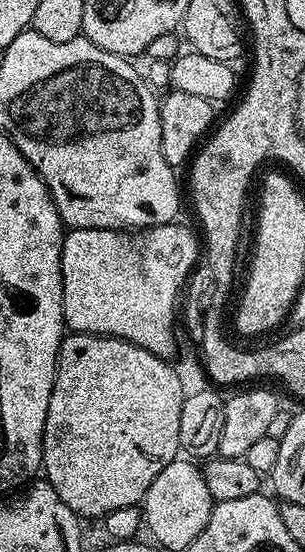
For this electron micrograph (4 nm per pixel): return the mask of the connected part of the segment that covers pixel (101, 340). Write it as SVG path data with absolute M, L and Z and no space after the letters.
M79 333L65 334L64 340L60 342L60 352L56 362L56 376L54 377L54 389L50 393L50 409L46 409L46 425L44 426L44 461L42 464L43 474L46 481L66 501L66 505L78 517L85 520L96 519L109 515L114 509L126 509L137 506L143 500L146 489L174 461L180 454L180 438L178 437L178 421L182 418L182 405L186 388L180 380L178 372L172 368L169 360L161 359L160 356L142 349L125 339L114 339L110 335L81 335Z

